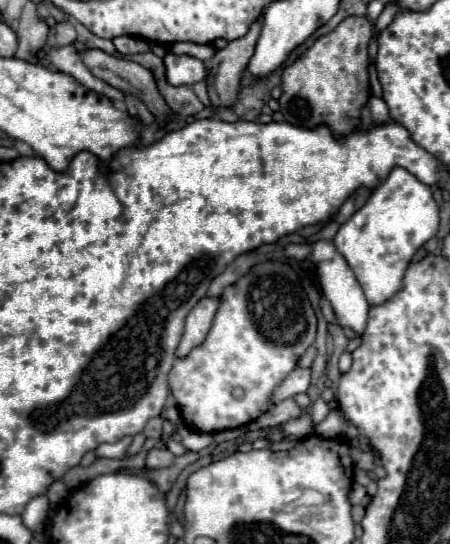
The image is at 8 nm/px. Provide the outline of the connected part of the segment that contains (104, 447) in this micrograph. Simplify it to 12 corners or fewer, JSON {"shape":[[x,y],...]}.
{"shape":[[131,438],[101,444],[95,450],[99,458],[125,458]]}

